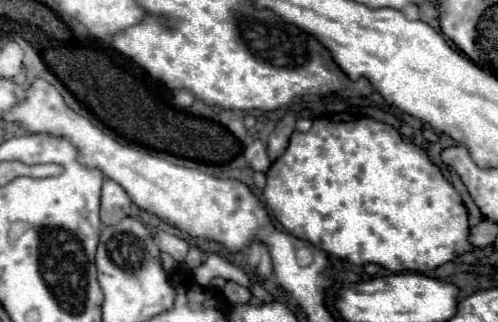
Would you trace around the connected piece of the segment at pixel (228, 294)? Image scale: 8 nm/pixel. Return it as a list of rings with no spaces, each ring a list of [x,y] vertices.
[[[231,280],[225,284],[225,290],[223,292],[225,292],[225,298],[231,304],[247,304],[249,298],[251,298],[251,292],[245,286],[241,286],[237,282],[231,282]]]

